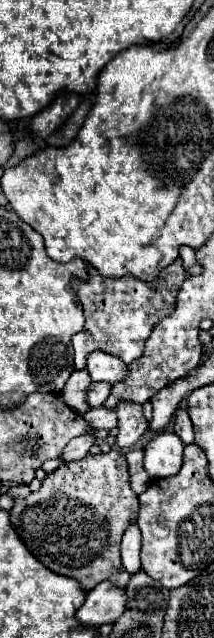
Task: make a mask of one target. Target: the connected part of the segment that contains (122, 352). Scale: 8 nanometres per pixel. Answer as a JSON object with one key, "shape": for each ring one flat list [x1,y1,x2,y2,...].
{"shape":[[176,259,168,265,160,277,146,283,132,275,124,277,102,277,94,267,88,267,88,279,74,279,74,291,82,303,86,325,80,333,72,337,76,353,76,369,84,369,86,357,92,351,106,351,118,355,126,365,142,355,144,341,148,339,152,327,172,313,176,305,176,293,182,281,188,279,188,273,182,267,182,261]]}

